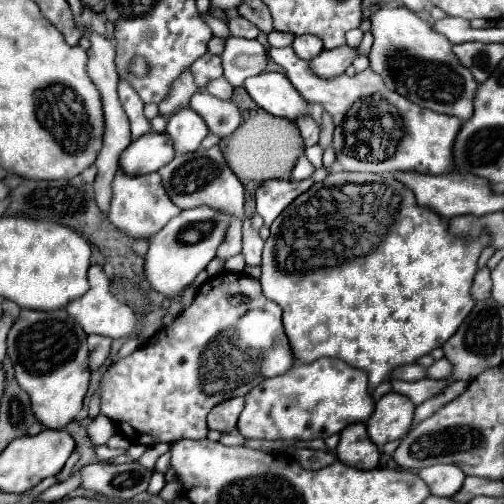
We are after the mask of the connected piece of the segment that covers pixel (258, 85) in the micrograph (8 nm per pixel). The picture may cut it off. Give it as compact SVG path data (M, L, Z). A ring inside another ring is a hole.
M260 73L248 77L244 83L248 95L270 115L298 119L308 111L308 103L296 93L294 85L290 85L288 77L282 73Z

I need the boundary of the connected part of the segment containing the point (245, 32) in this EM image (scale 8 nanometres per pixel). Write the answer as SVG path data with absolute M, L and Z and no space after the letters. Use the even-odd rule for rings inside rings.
M234 17L234 19L228 19L230 23L230 31L234 37L246 37L246 39L256 39L256 35L260 33L256 25L252 25L248 19L244 17Z

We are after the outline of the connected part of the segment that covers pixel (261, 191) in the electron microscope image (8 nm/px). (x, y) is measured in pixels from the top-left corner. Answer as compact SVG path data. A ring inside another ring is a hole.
M272 179L264 181L256 191L256 211L264 219L264 225L270 227L272 221L306 189L312 187L312 179L304 181L282 181Z

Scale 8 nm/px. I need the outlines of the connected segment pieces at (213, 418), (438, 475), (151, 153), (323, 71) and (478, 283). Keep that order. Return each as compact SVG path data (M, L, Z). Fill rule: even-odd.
M234 397L218 403L208 413L208 427L218 429L220 433L230 433L236 427L236 421L244 409L244 397Z
M432 465L418 471L418 475L430 487L432 495L438 497L452 497L454 493L458 493L466 477L456 465Z
M146 133L144 137L132 141L120 157L120 169L126 175L146 175L162 169L174 157L172 141L166 133Z
M342 45L336 47L332 51L322 51L318 57L314 57L310 61L310 67L316 75L320 77L336 77L342 75L346 71L346 67L352 65L352 61L358 57L358 47L350 47L350 45Z
M482 267L478 269L476 277L474 277L474 285L472 285L472 295L474 299L486 299L492 293L492 279L490 279L490 269Z

